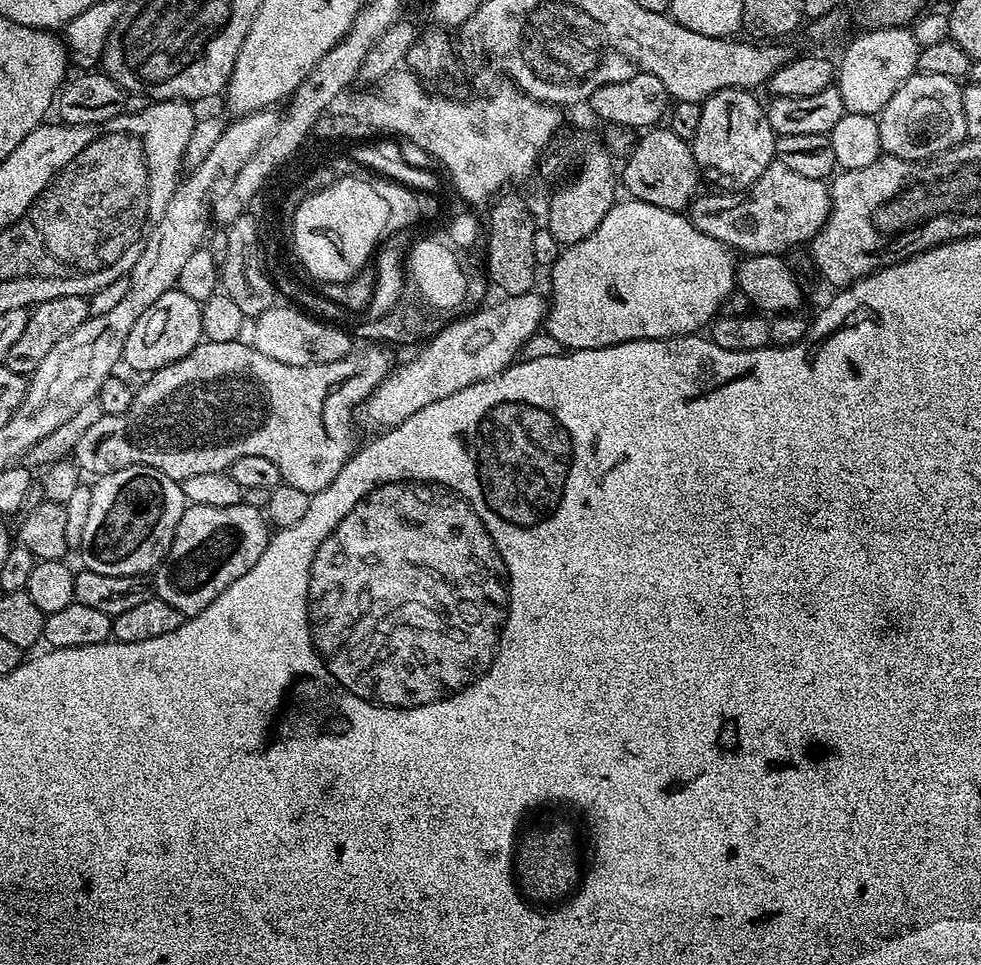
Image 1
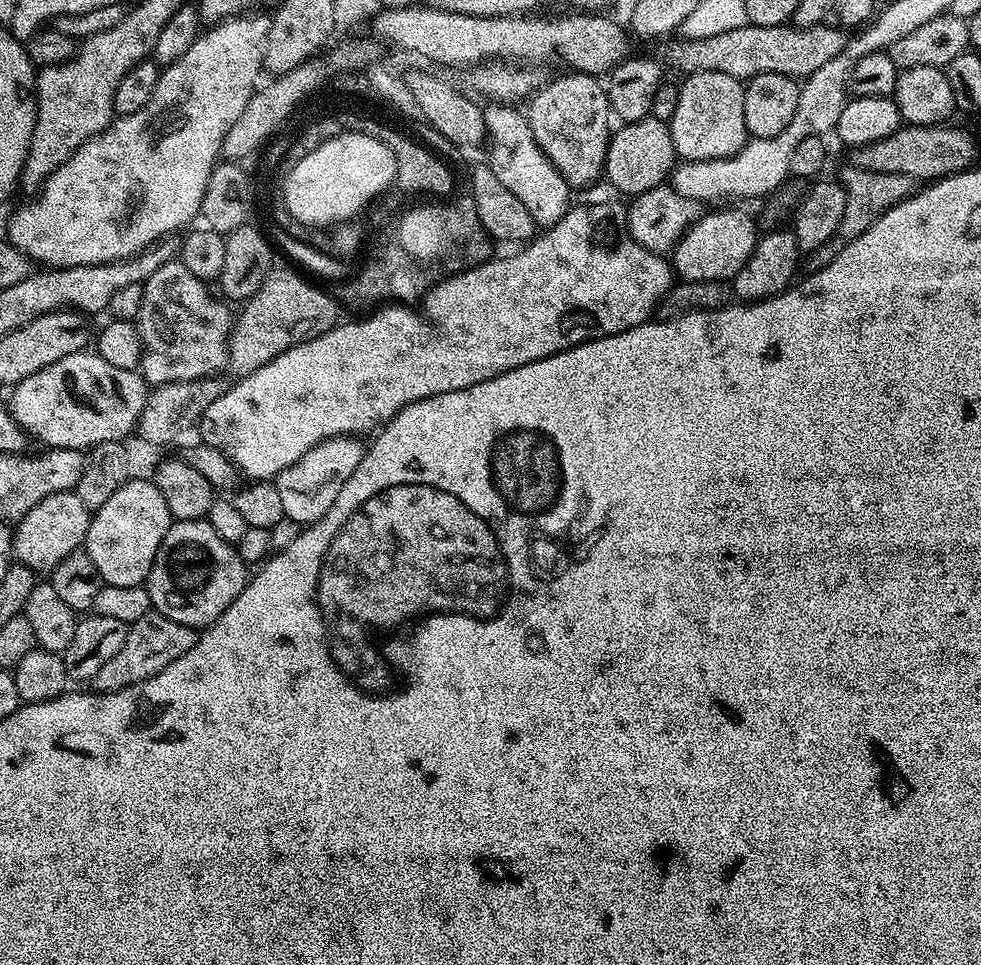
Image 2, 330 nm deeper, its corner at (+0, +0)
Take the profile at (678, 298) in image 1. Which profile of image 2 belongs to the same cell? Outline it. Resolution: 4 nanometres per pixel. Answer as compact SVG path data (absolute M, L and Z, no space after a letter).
M580 204L569 208L563 218L552 228L541 231L535 238L523 245L521 252L513 256L504 256L501 260L489 259L485 263L477 263L475 268L461 271L458 276L449 280L433 283L427 297L419 301L418 306L405 306L393 303L391 306L381 306L365 315L363 318L352 318L349 324L337 323L336 327L312 340L302 342L274 358L266 366L254 370L248 376L239 377L236 385L225 387L224 392L205 410L198 421L198 429L202 435L203 443L214 446L238 466L241 473L249 481L271 481L282 470L294 466L302 454L306 454L323 440L335 436L349 438L363 437L363 432L375 433L381 426L389 423L400 411L407 409L408 405L418 402L422 398L441 396L454 390L466 390L470 386L478 386L478 382L486 382L498 374L506 374L518 366L526 366L538 362L542 358L550 358L554 354L585 344L587 340L597 340L603 336L613 336L645 323L655 313L660 300L674 283L674 273L671 263L661 253L651 252L634 242L628 234L628 214L625 205L620 204Z

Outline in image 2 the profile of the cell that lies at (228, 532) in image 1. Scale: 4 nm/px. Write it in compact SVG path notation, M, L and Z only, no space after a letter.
M207 519L173 522L166 530L166 538L162 538L162 546L146 581L153 609L174 622L182 622L182 626L190 626L197 630L207 628L228 609L230 602L234 602L238 594L242 594L245 584L250 579L250 572L244 569L243 558L236 552L239 551L233 545L218 538L214 526L210 526Z

